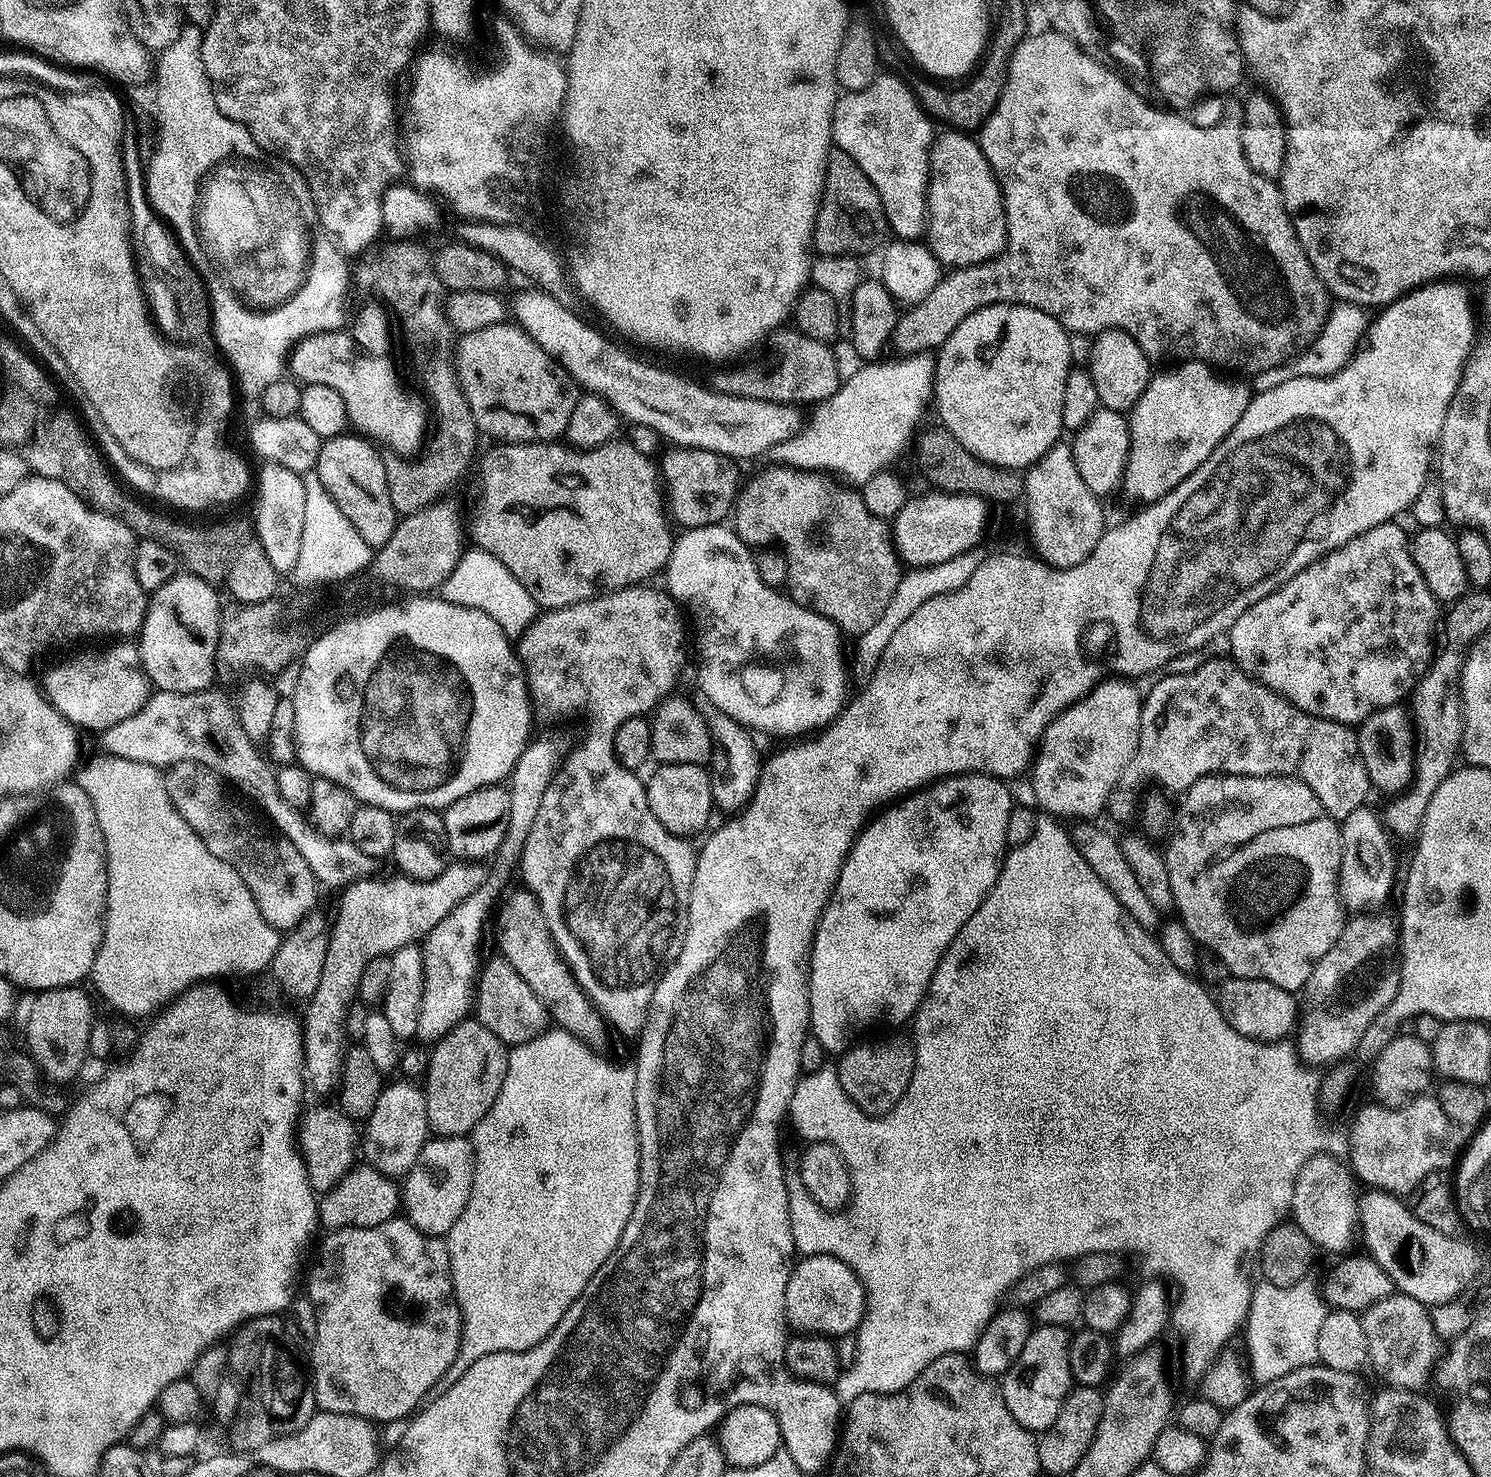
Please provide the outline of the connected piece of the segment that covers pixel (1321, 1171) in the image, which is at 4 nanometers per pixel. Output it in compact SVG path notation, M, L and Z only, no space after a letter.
M1324 1153L1316 1155L1302 1166L1302 1171L1295 1182L1291 1210L1293 1223L1303 1230L1315 1247L1319 1249L1322 1247L1330 1252L1340 1252L1336 1254L1345 1253L1352 1240L1355 1241L1359 1227L1359 1197L1356 1188L1358 1189L1358 1186L1351 1169L1339 1157Z

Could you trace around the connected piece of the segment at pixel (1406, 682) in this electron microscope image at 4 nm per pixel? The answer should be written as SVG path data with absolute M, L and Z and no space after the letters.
M1396 522L1379 524L1358 534L1342 547L1335 548L1333 552L1328 552L1298 574L1294 574L1294 578L1287 580L1281 588L1274 590L1266 598L1254 602L1246 610L1246 614L1242 614L1242 618L1238 618L1238 622L1234 622L1234 626L1226 633L1228 648L1232 651L1229 652L1231 659L1235 660L1236 665L1247 676L1253 676L1258 683L1282 694L1304 712L1327 720L1336 720L1340 724L1359 726L1370 714L1386 706L1401 703L1416 687L1421 676L1428 671L1428 667L1432 665L1432 657L1438 651L1438 625L1442 620L1442 604L1434 598L1434 594L1430 594L1430 586L1426 586L1426 578L1422 578L1422 570L1414 566L1409 533L1404 533L1398 525Z

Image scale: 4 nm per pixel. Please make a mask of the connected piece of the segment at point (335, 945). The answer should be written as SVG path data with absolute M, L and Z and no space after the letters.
M456 860L449 863L442 874L438 874L432 880L416 880L412 876L395 874L396 876L382 876L375 874L361 880L352 882L339 893L340 905L334 909L331 932L329 934L329 946L326 951L326 962L323 963L322 976L319 979L318 988L303 1005L302 1035L304 1037L304 1078L309 1089L312 1088L320 1096L328 1096L337 1091L342 1078L342 1066L344 1065L344 1053L350 1047L348 1041L348 1011L352 1003L357 1003L362 973L366 966L374 962L374 958L386 956L396 951L397 948L407 944L416 944L423 941L424 937L450 914L474 890L478 890L486 879L485 865L480 862Z

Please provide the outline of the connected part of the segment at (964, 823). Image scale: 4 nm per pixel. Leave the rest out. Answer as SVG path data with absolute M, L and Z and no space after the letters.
M966 772L963 776L945 776L928 787L911 793L885 807L879 814L873 815L868 823L856 833L848 857L844 860L842 870L838 874L838 882L832 891L832 897L824 908L812 939L812 955L808 961L808 1022L811 1035L822 1042L825 1053L840 1054L857 1039L856 1028L868 1028L871 1024L900 1024L903 1020L911 1021L920 1003L928 995L928 987L938 970L938 962L946 954L950 942L970 922L974 910L982 906L986 894L994 886L998 874L1004 865L1004 858L1010 845L1006 838L1006 822L1010 818L1010 810L1014 800L1008 793L1003 779L994 776L984 776L981 772Z

